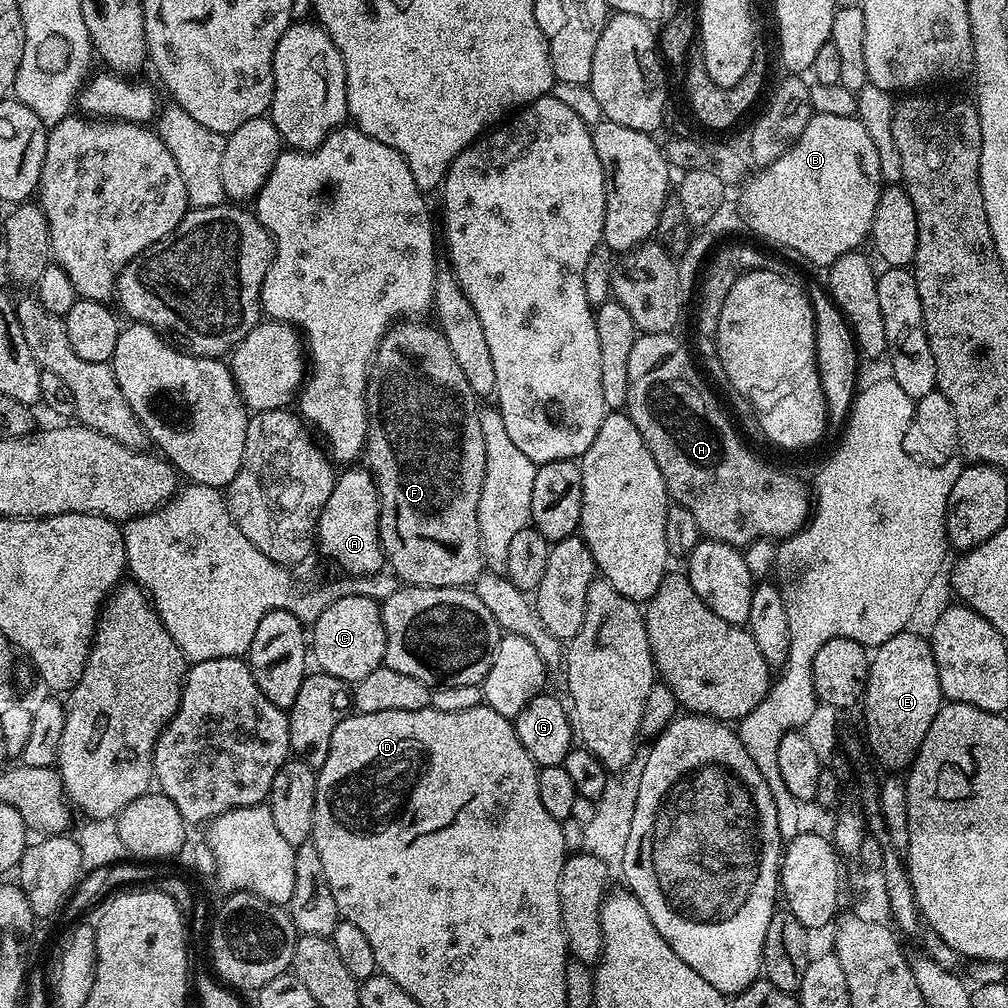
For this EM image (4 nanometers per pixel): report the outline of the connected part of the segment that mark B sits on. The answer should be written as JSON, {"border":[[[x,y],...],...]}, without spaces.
{"border":[[[816,114],[806,126],[806,130],[802,130],[802,134],[790,146],[790,150],[786,150],[786,154],[782,154],[773,164],[766,168],[759,169],[755,173],[757,176],[749,175],[742,184],[742,213],[743,223],[746,225],[747,231],[757,232],[764,240],[769,240],[772,244],[777,244],[780,248],[789,248],[792,252],[797,252],[800,256],[805,256],[812,264],[824,264],[823,266],[831,266],[837,258],[847,252],[855,252],[861,247],[860,243],[869,239],[872,231],[872,218],[874,210],[878,204],[878,198],[882,191],[882,181],[880,178],[880,163],[878,162],[878,152],[872,148],[870,142],[870,134],[866,134],[866,126],[862,126],[862,122],[856,116],[839,116],[838,114]]]}

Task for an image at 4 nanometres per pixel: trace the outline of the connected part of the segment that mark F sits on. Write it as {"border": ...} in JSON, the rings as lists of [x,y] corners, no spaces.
{"border":[[[404,318],[392,325],[376,347],[374,363],[368,378],[368,443],[366,445],[367,467],[376,477],[376,494],[380,502],[380,548],[391,573],[398,581],[414,588],[468,588],[486,572],[484,555],[480,549],[480,531],[478,530],[478,502],[482,498],[482,482],[486,470],[486,442],[480,425],[478,397],[470,390],[450,342],[446,342],[439,327],[420,324],[419,319]]]}

